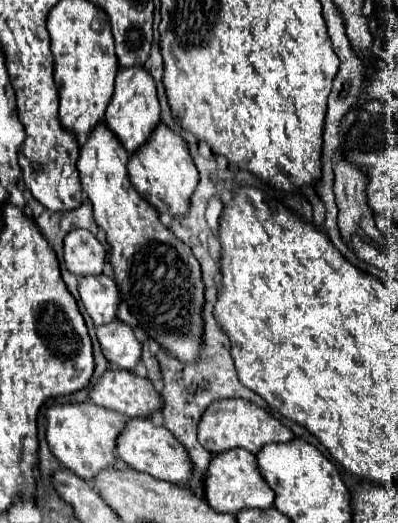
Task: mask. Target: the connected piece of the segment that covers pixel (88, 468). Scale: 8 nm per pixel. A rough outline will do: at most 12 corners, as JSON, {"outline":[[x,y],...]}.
{"outline":[[93,403],[47,409],[53,455],[93,483],[115,469],[125,417]]}

